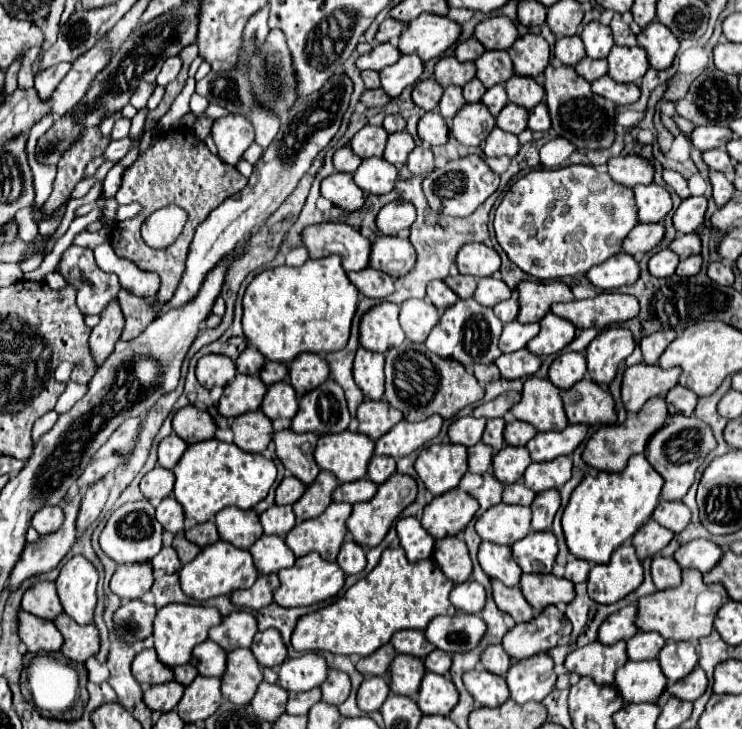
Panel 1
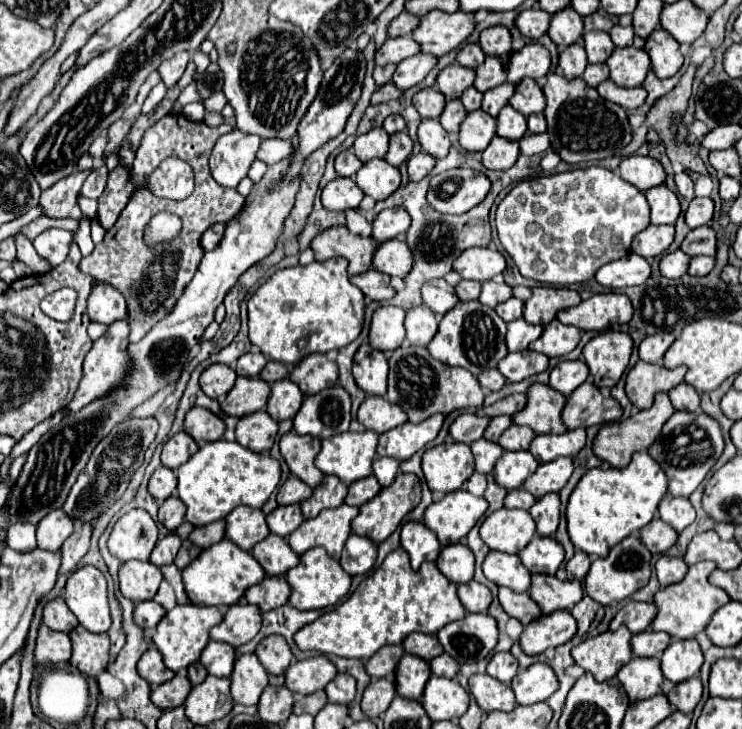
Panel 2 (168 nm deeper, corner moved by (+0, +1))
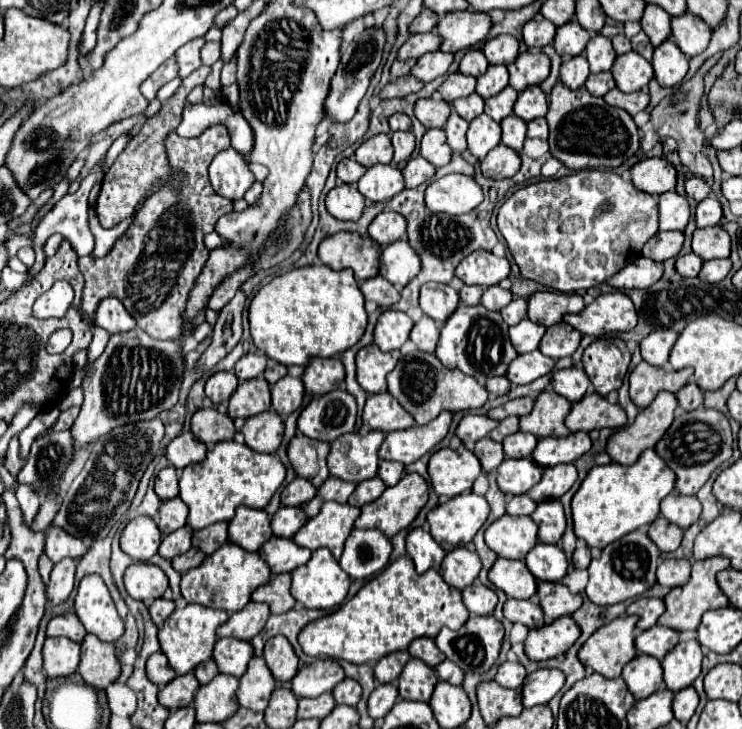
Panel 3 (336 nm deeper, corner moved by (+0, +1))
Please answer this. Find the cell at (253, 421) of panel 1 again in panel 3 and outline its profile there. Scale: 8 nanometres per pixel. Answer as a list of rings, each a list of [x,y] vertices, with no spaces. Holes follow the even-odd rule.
[[[266,411],[246,419],[242,427],[246,445],[258,453],[274,453],[284,437],[284,423],[276,411]]]

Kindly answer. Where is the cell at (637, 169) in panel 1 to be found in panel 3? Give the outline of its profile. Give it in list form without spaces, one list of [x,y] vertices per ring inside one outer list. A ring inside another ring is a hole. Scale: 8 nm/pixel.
[[[652,157],[636,163],[632,167],[632,183],[646,193],[662,195],[674,191],[676,187],[676,169],[664,157]]]

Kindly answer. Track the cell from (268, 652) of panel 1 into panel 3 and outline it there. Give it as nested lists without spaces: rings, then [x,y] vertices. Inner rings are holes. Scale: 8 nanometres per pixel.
[[[272,637],[264,647],[264,659],[276,681],[290,681],[298,673],[300,659],[284,637]]]

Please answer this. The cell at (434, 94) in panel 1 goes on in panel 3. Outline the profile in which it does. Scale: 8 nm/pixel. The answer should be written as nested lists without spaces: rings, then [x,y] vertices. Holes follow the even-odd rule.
[[[430,97],[430,99],[420,99],[414,105],[414,113],[416,119],[426,127],[426,129],[442,129],[446,119],[452,113],[452,107],[448,103],[444,103],[440,97]]]

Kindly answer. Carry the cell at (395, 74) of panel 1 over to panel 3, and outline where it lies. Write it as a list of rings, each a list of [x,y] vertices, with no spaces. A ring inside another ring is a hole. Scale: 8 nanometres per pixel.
[[[430,51],[418,59],[416,67],[412,67],[412,75],[416,75],[420,81],[428,83],[428,81],[444,75],[448,71],[448,67],[452,65],[452,59],[454,59],[452,53]]]

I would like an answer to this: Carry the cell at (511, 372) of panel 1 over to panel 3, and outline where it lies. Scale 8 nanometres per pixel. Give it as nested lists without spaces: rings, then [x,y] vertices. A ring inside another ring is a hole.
[[[532,351],[532,353],[524,353],[518,355],[510,367],[506,377],[514,383],[514,385],[528,385],[534,379],[550,373],[554,369],[554,359],[542,355],[540,351]]]

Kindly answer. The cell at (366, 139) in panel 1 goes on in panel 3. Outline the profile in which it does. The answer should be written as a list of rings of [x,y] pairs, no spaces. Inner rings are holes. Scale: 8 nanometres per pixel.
[[[376,135],[372,139],[366,139],[354,153],[354,159],[364,165],[372,167],[378,163],[392,163],[392,143],[390,135]]]

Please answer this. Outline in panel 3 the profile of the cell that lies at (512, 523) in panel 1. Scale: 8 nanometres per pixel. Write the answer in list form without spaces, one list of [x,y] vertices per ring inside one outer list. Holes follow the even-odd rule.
[[[504,515],[498,521],[494,521],[488,529],[486,529],[486,545],[498,553],[498,557],[504,559],[526,559],[528,551],[538,543],[538,527],[530,517],[510,517]]]

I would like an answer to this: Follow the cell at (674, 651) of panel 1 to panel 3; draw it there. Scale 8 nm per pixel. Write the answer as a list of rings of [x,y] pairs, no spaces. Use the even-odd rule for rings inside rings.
[[[680,641],[662,661],[664,669],[664,683],[674,691],[682,691],[694,683],[702,669],[702,649],[700,643],[694,641]]]

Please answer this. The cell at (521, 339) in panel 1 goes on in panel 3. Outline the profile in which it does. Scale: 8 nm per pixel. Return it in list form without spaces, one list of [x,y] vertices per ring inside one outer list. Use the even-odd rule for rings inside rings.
[[[526,317],[518,325],[510,327],[510,341],[518,353],[530,353],[538,349],[538,343],[544,337],[544,333],[546,333],[546,327],[536,325]]]

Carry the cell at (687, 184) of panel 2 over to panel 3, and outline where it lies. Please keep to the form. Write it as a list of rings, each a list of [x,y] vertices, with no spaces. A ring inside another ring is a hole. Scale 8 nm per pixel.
[[[690,177],[690,179],[686,179],[684,185],[686,185],[688,197],[692,197],[696,201],[702,201],[702,199],[706,199],[712,193],[710,183],[706,183],[702,177]]]

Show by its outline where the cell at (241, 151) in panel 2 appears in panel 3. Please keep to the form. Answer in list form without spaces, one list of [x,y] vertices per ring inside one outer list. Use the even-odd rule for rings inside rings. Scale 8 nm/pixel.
[[[230,147],[226,151],[220,151],[220,155],[216,155],[212,161],[210,183],[218,195],[236,201],[242,199],[244,193],[252,187],[254,175],[244,159],[240,159],[240,155],[236,155],[236,151]]]

